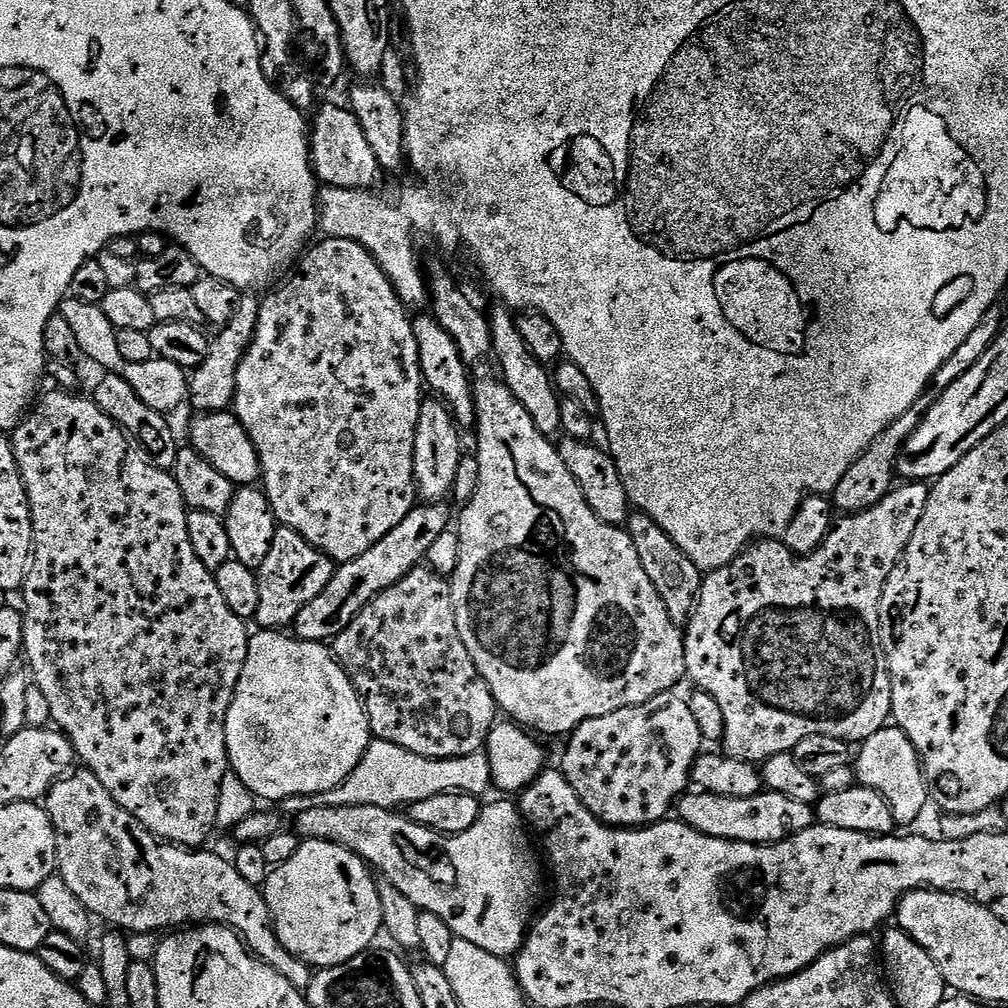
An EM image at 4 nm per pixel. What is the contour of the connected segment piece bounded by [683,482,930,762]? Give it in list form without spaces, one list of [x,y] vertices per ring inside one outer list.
[[[904,482],[893,487],[892,491],[886,494],[886,498],[882,498],[882,502],[870,506],[865,512],[854,512],[837,519],[820,547],[803,558],[793,555],[783,539],[761,538],[749,544],[729,564],[711,569],[703,577],[695,608],[683,629],[686,658],[684,670],[687,679],[692,679],[699,691],[708,692],[714,698],[714,702],[722,706],[722,718],[726,718],[722,748],[727,755],[749,762],[763,762],[774,754],[792,752],[798,746],[798,742],[802,742],[802,738],[810,738],[810,734],[830,734],[834,738],[842,738],[849,742],[863,742],[889,723],[892,714],[892,675],[888,673],[888,654],[884,650],[882,639],[880,603],[886,578],[890,578],[906,546],[910,546],[910,538],[914,538],[914,529],[926,511],[929,491],[929,485],[924,482]]]

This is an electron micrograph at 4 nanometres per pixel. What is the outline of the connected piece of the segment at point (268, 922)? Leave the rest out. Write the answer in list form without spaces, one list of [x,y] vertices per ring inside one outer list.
[[[73,771],[53,784],[46,797],[46,807],[56,831],[58,874],[93,917],[101,916],[106,923],[116,927],[113,929],[128,934],[160,934],[185,926],[219,924],[237,933],[252,955],[271,964],[295,988],[306,990],[310,986],[314,970],[306,962],[294,958],[294,954],[282,946],[278,934],[272,929],[272,915],[263,891],[253,881],[246,879],[231,859],[223,860],[212,852],[204,852],[208,850],[189,850],[178,844],[161,842],[155,834],[146,830],[146,826],[142,826],[142,822],[138,822],[138,818],[114,802],[110,790],[98,782],[93,772],[79,771]]]

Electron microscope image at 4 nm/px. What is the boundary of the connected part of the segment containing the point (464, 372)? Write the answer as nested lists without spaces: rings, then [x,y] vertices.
[[[416,314],[412,316],[412,329],[414,330],[414,338],[418,342],[418,354],[420,355],[420,372],[424,375],[424,383],[429,389],[432,388],[437,397],[440,397],[447,404],[452,412],[452,417],[456,419],[456,425],[461,430],[472,430],[476,427],[476,403],[474,402],[473,377],[468,377],[470,372],[469,365],[465,364],[462,354],[458,350],[458,346],[454,342],[454,338],[450,338],[450,334],[446,334],[446,330],[436,321],[435,315],[420,316],[424,314]]]

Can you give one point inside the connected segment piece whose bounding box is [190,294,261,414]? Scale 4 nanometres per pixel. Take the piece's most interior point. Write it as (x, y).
(213, 385)

